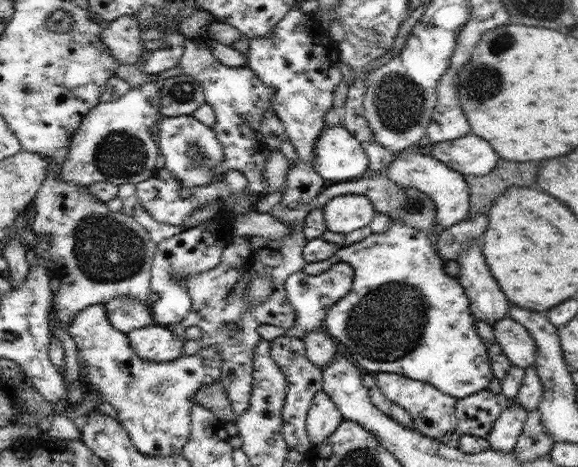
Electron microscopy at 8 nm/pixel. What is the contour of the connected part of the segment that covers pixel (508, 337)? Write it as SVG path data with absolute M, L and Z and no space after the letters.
M505 316L505 318L498 320L492 328L493 338L501 346L511 364L522 369L534 366L535 359L538 356L537 344L523 324Z

